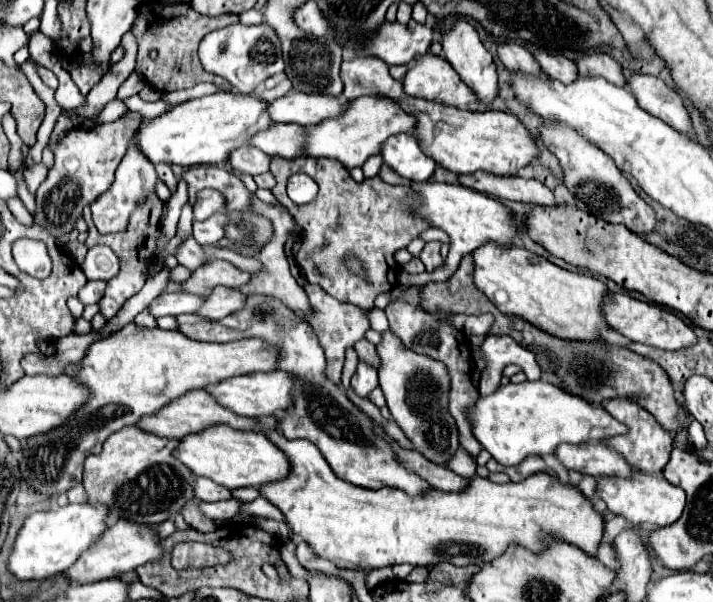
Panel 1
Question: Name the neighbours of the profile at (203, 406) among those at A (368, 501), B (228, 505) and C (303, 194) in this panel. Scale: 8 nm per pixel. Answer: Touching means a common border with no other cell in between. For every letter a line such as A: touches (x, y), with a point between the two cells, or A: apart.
A: touches (268, 427)
B: apart
C: apart

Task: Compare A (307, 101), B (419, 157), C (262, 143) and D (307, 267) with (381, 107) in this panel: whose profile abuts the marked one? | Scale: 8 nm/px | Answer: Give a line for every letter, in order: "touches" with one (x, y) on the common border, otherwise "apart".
A: touches (329, 116)
B: touches (393, 134)
C: touches (300, 142)
D: touches (327, 159)

